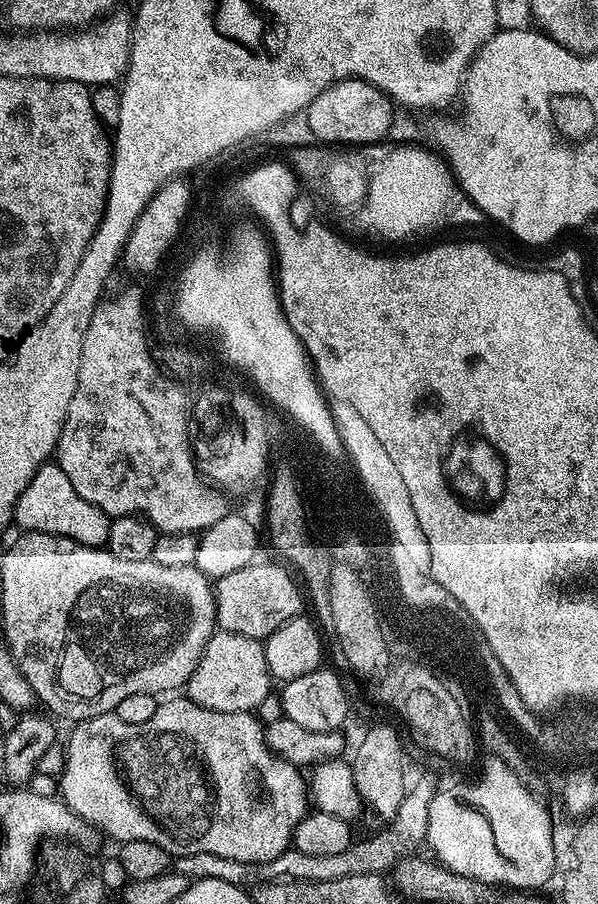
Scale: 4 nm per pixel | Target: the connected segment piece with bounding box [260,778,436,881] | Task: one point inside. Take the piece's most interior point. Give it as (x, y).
(409, 828)

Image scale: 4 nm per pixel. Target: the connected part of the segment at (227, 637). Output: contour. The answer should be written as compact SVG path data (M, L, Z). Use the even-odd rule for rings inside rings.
M216 630L206 643L197 668L190 674L186 695L198 706L206 706L210 710L252 712L270 693L273 684L272 677L268 675L266 654L261 641L246 638L242 634Z

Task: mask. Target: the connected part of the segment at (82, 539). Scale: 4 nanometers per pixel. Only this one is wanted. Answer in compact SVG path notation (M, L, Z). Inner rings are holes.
M55 462L46 463L38 469L26 490L22 490L14 509L14 524L15 520L24 532L45 532L65 536L91 548L107 545L108 542L110 518L98 506L86 502L86 498L82 498L78 490L74 490L70 478Z

